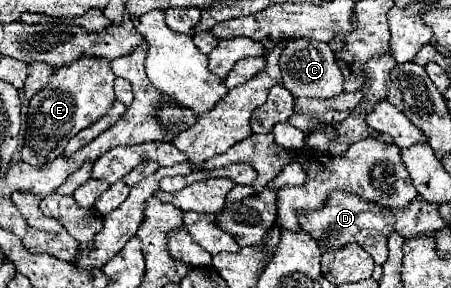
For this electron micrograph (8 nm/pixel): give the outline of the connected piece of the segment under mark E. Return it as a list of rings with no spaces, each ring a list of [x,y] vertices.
[[[83,57],[71,63],[69,67],[55,69],[51,83],[43,91],[39,91],[29,103],[21,159],[29,165],[43,165],[59,157],[73,135],[77,135],[81,129],[89,127],[103,115],[107,115],[115,101],[113,81],[115,75],[109,69],[109,61],[105,59]]]

